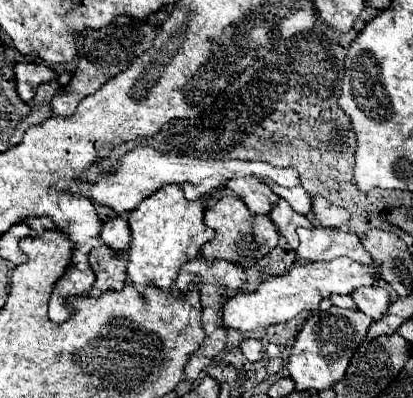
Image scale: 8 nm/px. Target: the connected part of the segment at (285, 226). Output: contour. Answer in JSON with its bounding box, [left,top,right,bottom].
[271,199,319,251]

